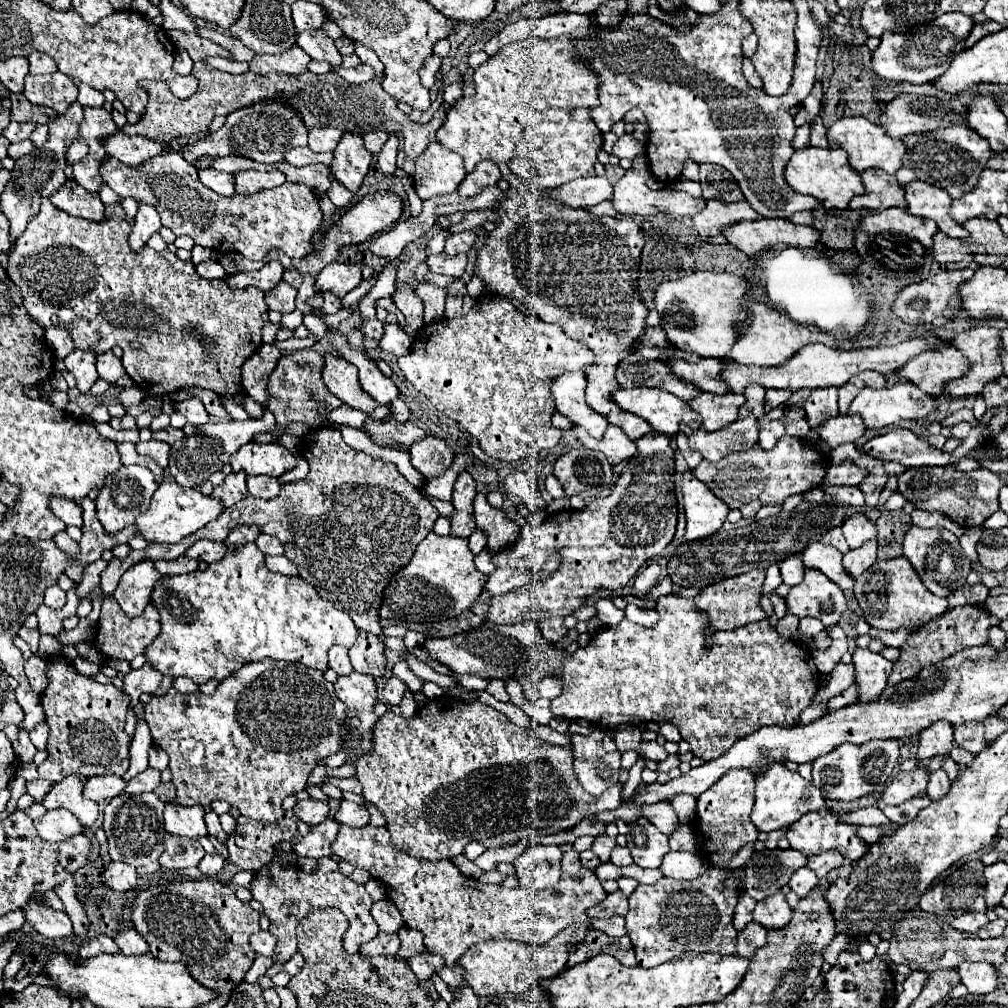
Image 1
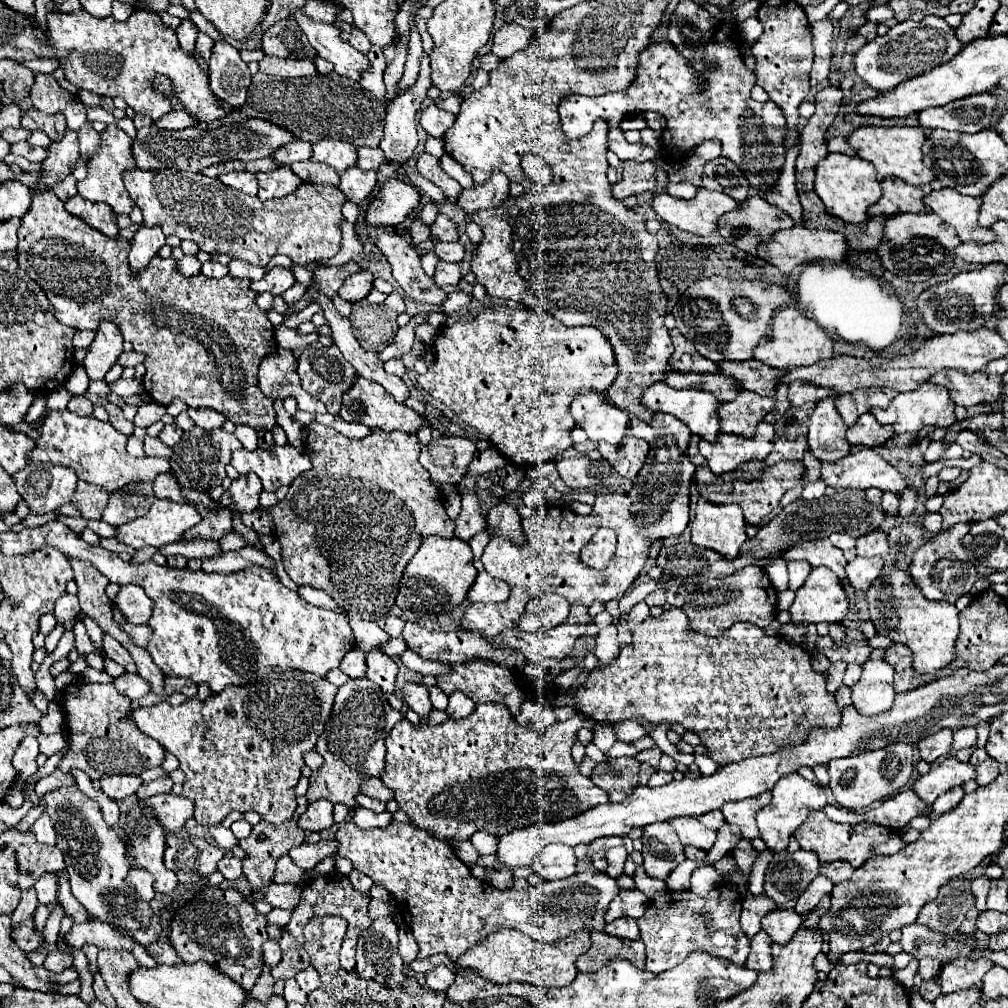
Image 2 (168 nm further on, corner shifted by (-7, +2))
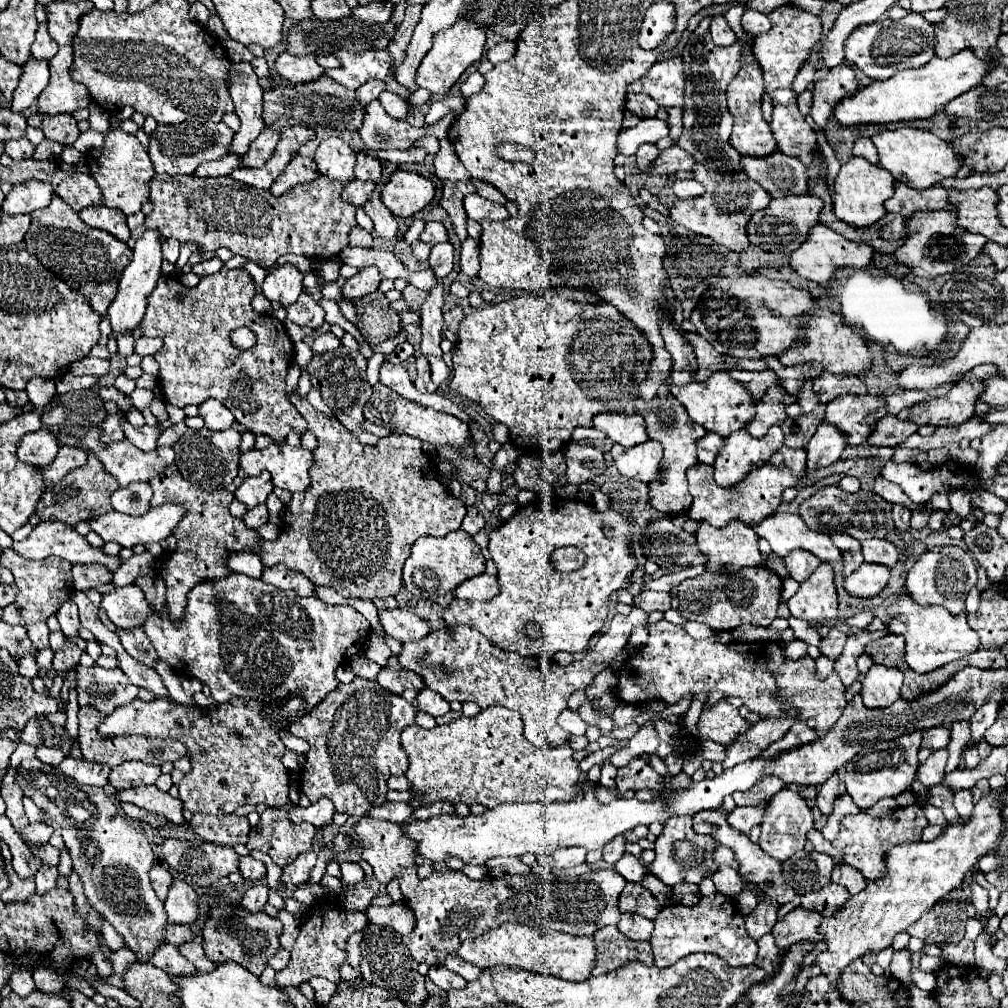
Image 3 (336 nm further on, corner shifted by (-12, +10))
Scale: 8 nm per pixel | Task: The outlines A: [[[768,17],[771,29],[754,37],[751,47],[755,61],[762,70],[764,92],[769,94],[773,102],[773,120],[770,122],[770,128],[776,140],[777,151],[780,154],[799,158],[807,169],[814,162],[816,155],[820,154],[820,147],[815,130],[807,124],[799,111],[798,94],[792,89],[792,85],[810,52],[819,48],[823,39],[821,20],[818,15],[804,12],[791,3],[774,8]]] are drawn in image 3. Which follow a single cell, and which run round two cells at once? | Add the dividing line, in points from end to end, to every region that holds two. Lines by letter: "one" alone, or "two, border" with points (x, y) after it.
A: one

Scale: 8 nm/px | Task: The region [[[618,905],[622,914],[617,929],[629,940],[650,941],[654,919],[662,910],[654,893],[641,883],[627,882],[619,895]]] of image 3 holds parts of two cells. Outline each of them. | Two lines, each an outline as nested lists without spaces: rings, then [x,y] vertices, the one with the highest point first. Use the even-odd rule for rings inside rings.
[[[627,882],[619,895],[618,905],[621,913],[640,914],[651,921],[657,919],[662,910],[654,893],[635,882]]]
[[[622,913],[620,922],[616,926],[629,940],[650,941],[654,930],[654,921],[640,914]]]

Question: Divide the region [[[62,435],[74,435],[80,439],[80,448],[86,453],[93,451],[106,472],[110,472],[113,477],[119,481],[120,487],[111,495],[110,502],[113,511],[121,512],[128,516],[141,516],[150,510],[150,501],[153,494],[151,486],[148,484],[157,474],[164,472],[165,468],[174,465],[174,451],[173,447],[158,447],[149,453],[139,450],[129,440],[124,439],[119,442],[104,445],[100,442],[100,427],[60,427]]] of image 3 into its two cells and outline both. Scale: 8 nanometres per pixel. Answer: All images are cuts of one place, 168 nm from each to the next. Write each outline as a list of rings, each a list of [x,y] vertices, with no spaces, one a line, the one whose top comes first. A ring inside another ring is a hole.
[[[60,427],[62,435],[74,435],[80,439],[80,448],[86,453],[93,451],[99,460],[101,460],[102,466],[104,466],[106,472],[110,472],[113,477],[119,481],[120,487],[129,486],[135,482],[147,482],[149,483],[153,477],[157,474],[164,472],[165,468],[170,465],[174,465],[174,451],[173,447],[158,447],[149,453],[139,450],[134,444],[131,444],[129,440],[124,439],[119,442],[110,443],[110,445],[104,445],[100,442],[100,427]]]
[[[135,482],[126,487],[119,487],[111,495],[110,502],[113,511],[128,516],[141,516],[150,510],[150,501],[153,494],[147,482]]]

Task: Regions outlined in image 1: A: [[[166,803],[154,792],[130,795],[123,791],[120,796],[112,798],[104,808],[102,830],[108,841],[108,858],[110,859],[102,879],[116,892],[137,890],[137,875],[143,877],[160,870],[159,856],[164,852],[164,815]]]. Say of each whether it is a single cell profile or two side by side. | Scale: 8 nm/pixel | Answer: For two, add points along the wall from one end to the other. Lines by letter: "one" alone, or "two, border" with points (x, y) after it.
A: two, border (110, 861), (118, 860), (132, 865), (136, 875)

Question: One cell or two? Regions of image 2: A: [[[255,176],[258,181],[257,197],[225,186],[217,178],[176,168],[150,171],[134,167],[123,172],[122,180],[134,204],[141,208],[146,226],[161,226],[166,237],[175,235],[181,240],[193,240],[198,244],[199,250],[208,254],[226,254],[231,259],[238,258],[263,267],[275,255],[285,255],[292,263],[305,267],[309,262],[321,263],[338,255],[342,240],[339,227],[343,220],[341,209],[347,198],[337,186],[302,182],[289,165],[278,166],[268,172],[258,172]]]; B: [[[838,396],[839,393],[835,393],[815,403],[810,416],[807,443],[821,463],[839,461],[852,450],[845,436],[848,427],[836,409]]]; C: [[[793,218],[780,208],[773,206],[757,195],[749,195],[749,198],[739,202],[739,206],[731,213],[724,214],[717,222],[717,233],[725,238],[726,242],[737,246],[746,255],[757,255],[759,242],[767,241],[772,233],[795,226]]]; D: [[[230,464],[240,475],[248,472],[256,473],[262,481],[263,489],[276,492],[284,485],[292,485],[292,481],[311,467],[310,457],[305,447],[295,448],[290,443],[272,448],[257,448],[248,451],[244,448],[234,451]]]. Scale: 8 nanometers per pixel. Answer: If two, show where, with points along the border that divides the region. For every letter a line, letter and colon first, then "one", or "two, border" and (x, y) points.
A: two, border (302, 182), (293, 191), (281, 197), (265, 200), (256, 197)
B: one
C: one
D: one

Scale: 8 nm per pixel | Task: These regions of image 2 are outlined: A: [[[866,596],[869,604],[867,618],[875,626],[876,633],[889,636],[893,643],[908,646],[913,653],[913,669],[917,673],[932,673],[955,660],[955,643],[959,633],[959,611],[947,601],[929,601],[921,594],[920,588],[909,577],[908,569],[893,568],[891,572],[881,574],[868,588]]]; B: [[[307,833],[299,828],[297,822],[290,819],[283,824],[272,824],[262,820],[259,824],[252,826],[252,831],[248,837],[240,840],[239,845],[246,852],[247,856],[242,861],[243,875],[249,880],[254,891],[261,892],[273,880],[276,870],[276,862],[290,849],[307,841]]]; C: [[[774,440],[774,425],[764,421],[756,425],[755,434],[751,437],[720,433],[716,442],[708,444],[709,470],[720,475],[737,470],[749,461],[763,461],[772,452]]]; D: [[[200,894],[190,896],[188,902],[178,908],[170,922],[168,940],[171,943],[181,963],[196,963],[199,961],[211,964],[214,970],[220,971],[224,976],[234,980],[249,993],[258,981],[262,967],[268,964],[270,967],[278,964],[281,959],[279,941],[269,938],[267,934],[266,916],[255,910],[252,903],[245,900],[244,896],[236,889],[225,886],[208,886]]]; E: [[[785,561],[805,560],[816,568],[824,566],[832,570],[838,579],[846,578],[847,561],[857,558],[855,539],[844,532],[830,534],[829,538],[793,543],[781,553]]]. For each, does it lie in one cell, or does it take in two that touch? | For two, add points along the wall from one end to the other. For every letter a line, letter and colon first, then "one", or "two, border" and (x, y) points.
A: one
B: one
C: one
D: two, border (269, 938), (261, 945), (264, 963)
E: two, border (829, 538), (839, 549), (847, 560)

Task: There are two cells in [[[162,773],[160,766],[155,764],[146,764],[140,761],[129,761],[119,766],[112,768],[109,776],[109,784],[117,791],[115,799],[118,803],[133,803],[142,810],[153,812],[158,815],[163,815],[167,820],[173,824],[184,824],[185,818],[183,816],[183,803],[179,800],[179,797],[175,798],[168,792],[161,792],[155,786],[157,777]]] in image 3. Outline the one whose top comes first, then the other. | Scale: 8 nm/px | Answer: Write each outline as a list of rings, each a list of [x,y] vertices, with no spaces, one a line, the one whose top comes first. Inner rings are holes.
[[[129,761],[112,768],[108,783],[116,791],[141,785],[154,785],[161,773],[160,766],[155,764]]]
[[[141,785],[136,788],[118,790],[115,799],[118,803],[133,803],[142,810],[163,815],[173,824],[184,824],[183,803],[168,792],[161,792],[155,785]]]

